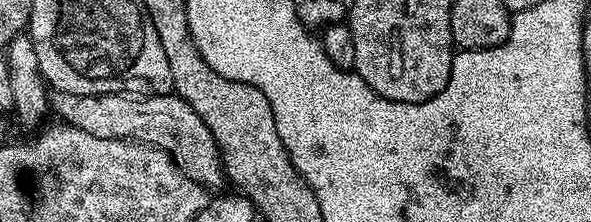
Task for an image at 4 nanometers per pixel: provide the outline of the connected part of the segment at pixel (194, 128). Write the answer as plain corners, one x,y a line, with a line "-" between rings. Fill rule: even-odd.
53,92
50,97
50,109
57,113
59,120
75,129
86,131
86,135
98,135
98,139
118,139
119,141
139,141
141,145
154,145
172,156
172,161
190,179
203,185
209,191
216,191
220,184
225,184
224,164
220,162
220,150
216,147
214,135
210,135
210,127
198,119
194,107
181,97
172,93
166,95
150,95
141,97
126,93
102,93
99,97
83,97
73,93

